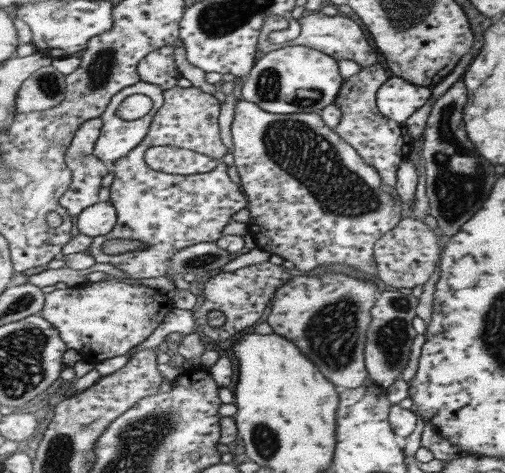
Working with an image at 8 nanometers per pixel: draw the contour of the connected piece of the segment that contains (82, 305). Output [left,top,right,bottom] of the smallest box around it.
[43,280,173,365]

